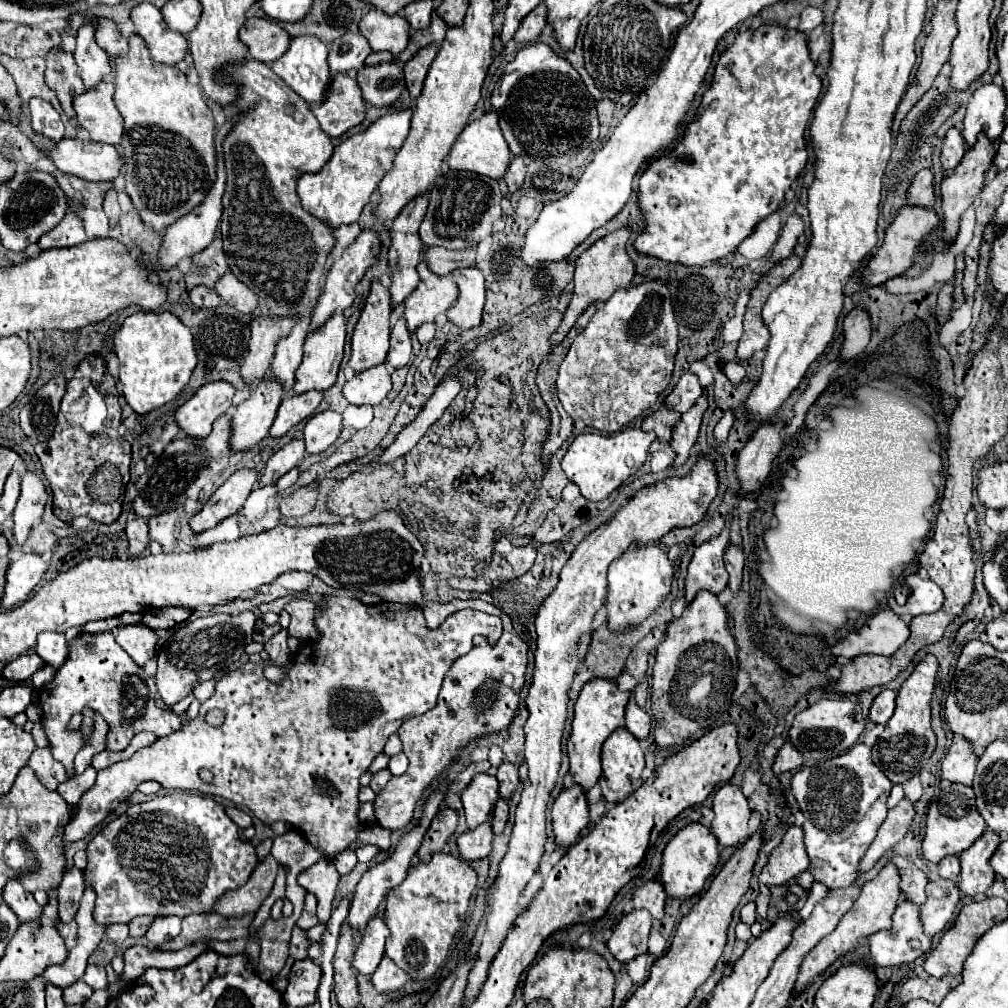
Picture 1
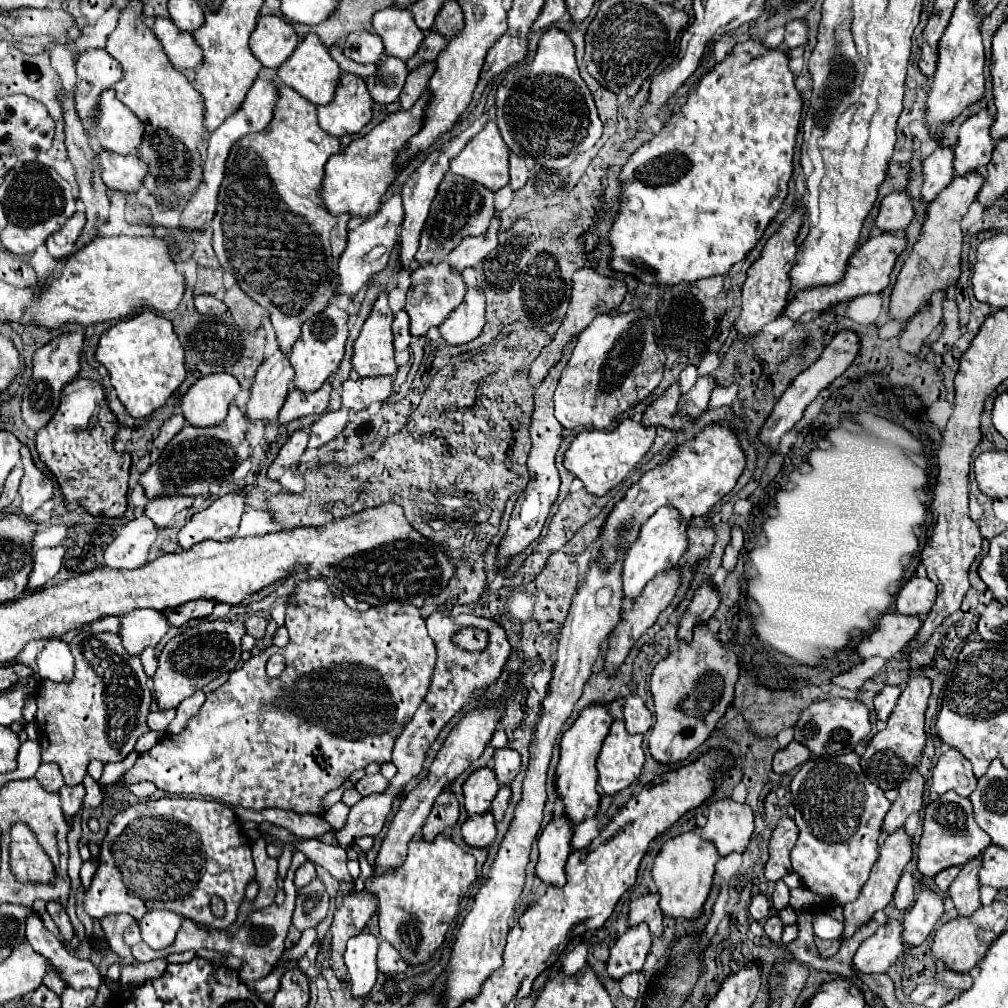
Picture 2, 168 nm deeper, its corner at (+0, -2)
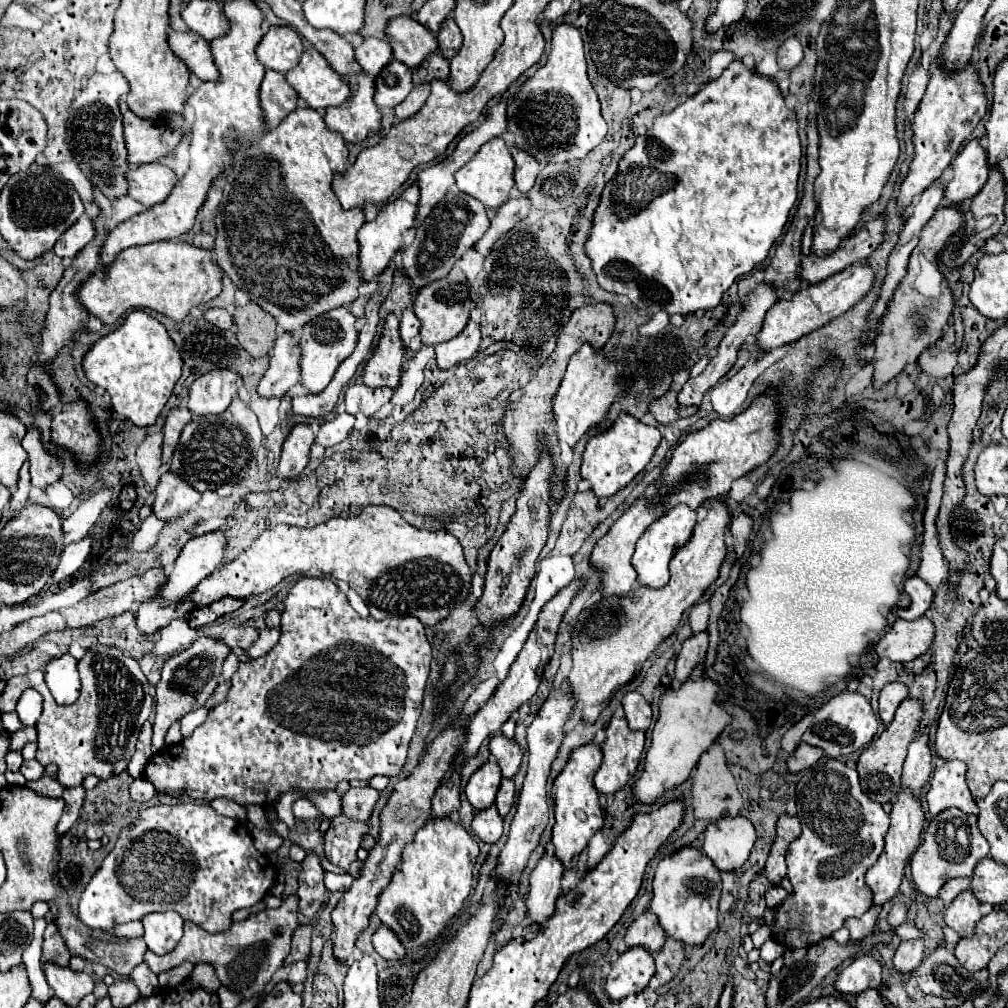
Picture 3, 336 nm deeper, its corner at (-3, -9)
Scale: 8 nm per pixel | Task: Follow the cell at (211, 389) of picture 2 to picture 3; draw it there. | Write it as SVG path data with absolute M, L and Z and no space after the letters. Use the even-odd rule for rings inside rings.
M212 370L206 376L200 376L190 386L188 410L196 416L222 414L234 400L242 378L232 370Z

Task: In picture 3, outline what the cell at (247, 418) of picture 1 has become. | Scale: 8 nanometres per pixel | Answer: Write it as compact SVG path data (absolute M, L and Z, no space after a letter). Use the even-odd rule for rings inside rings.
M280 332L274 344L274 354L270 356L270 368L266 370L262 382L258 384L258 394L266 400L282 398L300 380L300 346L298 336L290 332Z

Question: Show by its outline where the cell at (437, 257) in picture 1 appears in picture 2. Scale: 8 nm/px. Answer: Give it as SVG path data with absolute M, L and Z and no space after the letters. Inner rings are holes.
M497 215L491 219L491 225L487 227L485 235L479 237L465 237L455 251L449 253L449 263L457 269L463 271L465 267L473 267L479 261L483 261L495 247L497 247L497 231L499 231L499 219Z

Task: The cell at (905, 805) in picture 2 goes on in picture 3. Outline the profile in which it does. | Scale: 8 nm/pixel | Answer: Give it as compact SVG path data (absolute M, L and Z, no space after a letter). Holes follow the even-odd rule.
M920 732L916 734L914 742L908 748L908 758L904 762L902 772L902 786L908 792L920 794L932 774L932 752L928 748L928 738Z

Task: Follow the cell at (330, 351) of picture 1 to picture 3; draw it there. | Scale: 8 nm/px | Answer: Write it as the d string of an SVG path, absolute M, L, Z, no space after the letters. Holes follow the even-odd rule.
M334 308L326 314L314 318L312 322L308 322L302 328L300 372L302 372L302 386L310 394L324 390L330 384L340 362L344 362L354 352L356 342L358 342L358 330L354 328L354 322L356 322L356 318L346 308Z

